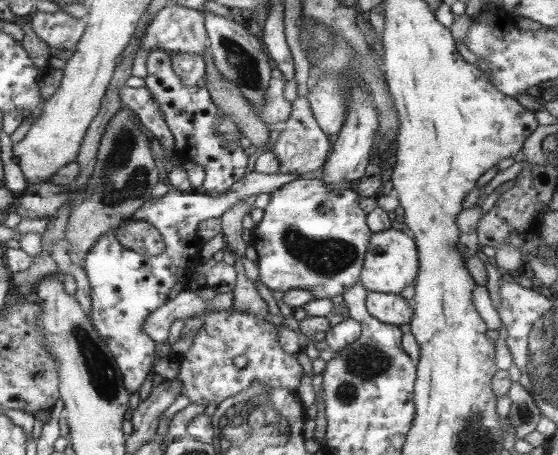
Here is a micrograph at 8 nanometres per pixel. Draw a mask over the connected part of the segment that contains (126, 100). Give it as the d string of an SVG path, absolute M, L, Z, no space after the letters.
M124 86L119 93L121 103L129 106L131 110L138 115L140 122L147 127L157 140L164 146L167 153L171 157L175 155L175 140L173 140L172 131L165 122L165 116L163 112L159 110L159 104L152 95L150 95L147 87L127 87Z

